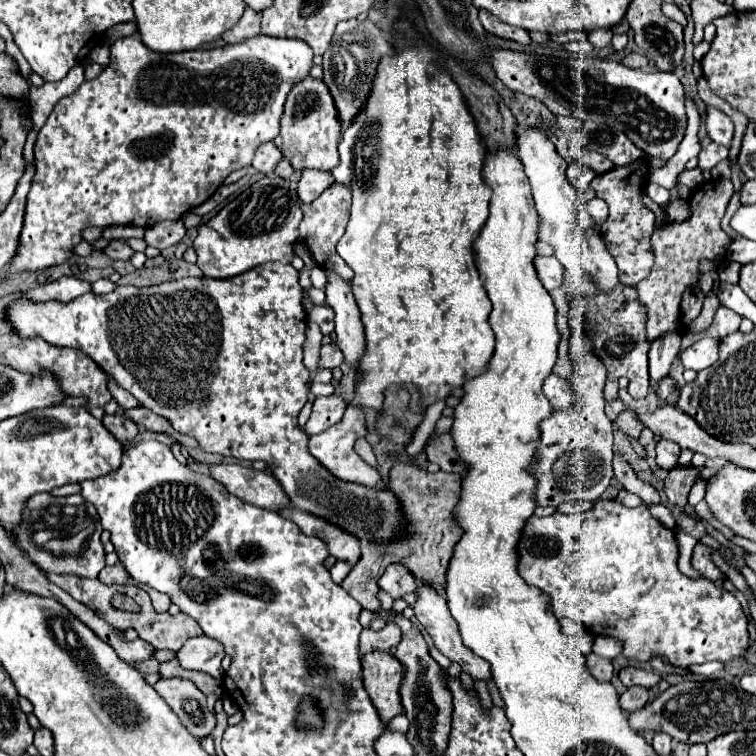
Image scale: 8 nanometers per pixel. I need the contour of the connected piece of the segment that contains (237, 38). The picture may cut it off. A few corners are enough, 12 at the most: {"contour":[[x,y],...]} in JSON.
{"contour":[[245,9],[239,23],[223,33],[225,43],[241,43],[261,33],[261,15]]}

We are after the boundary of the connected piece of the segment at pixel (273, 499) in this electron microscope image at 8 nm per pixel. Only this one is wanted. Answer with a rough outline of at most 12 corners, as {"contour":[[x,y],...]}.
{"contour":[[213,465],[231,495],[261,509],[291,509],[281,483],[267,471]]}

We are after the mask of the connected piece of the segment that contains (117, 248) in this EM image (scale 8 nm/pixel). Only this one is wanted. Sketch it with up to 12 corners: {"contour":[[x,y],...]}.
{"contour":[[111,241],[103,251],[111,259],[131,259],[133,249],[125,241]]}

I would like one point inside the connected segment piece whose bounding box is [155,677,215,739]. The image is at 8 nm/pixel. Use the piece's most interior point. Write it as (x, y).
(186, 699)

